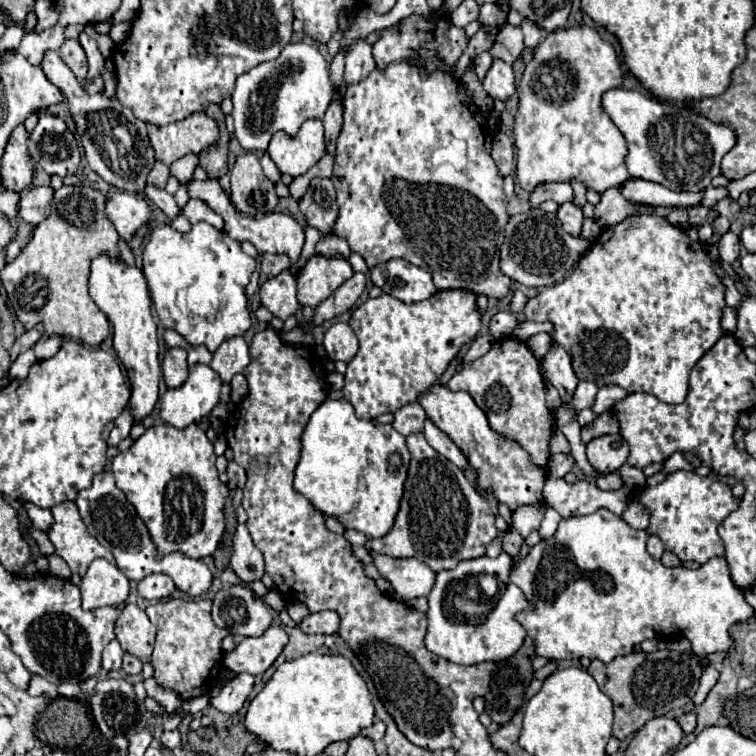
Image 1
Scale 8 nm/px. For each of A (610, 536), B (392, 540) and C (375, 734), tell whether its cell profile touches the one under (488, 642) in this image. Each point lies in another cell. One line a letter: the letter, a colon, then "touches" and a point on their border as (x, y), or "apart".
A: touches (525, 598)
B: touches (461, 560)
C: apart

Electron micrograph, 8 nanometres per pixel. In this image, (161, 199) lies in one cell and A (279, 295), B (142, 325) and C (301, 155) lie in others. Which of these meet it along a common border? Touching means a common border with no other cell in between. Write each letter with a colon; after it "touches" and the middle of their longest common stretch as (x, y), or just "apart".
A: apart
B: apart
C: apart

